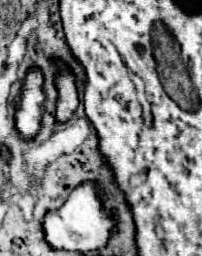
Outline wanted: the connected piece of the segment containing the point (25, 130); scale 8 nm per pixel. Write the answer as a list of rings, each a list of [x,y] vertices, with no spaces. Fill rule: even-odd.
[[[34,68],[26,74],[24,86],[22,86],[22,96],[16,104],[16,128],[26,140],[34,138],[40,130],[40,120],[42,120],[42,112],[44,112],[42,102],[44,102],[42,72]]]

